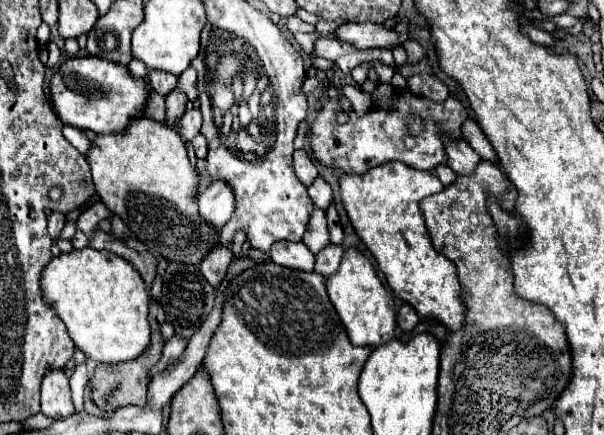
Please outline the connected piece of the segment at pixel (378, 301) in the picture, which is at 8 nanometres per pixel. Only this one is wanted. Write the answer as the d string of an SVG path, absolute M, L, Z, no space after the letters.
M355 249L345 251L339 271L325 281L325 287L327 287L331 303L335 305L335 311L339 313L339 319L343 321L343 327L347 331L351 345L375 349L395 339L393 295L383 287L373 265L359 251Z

